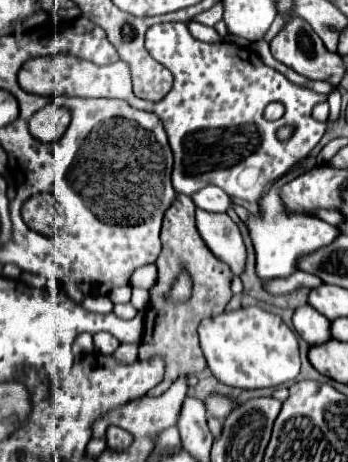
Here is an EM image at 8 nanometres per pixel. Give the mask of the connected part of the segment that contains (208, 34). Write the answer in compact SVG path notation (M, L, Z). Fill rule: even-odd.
M187 22L187 28L189 28L189 32L197 38L197 40L201 40L201 42L219 42L221 38L219 38L219 34L215 32L215 28L211 28L211 26L205 26L205 24L201 24L201 22Z

